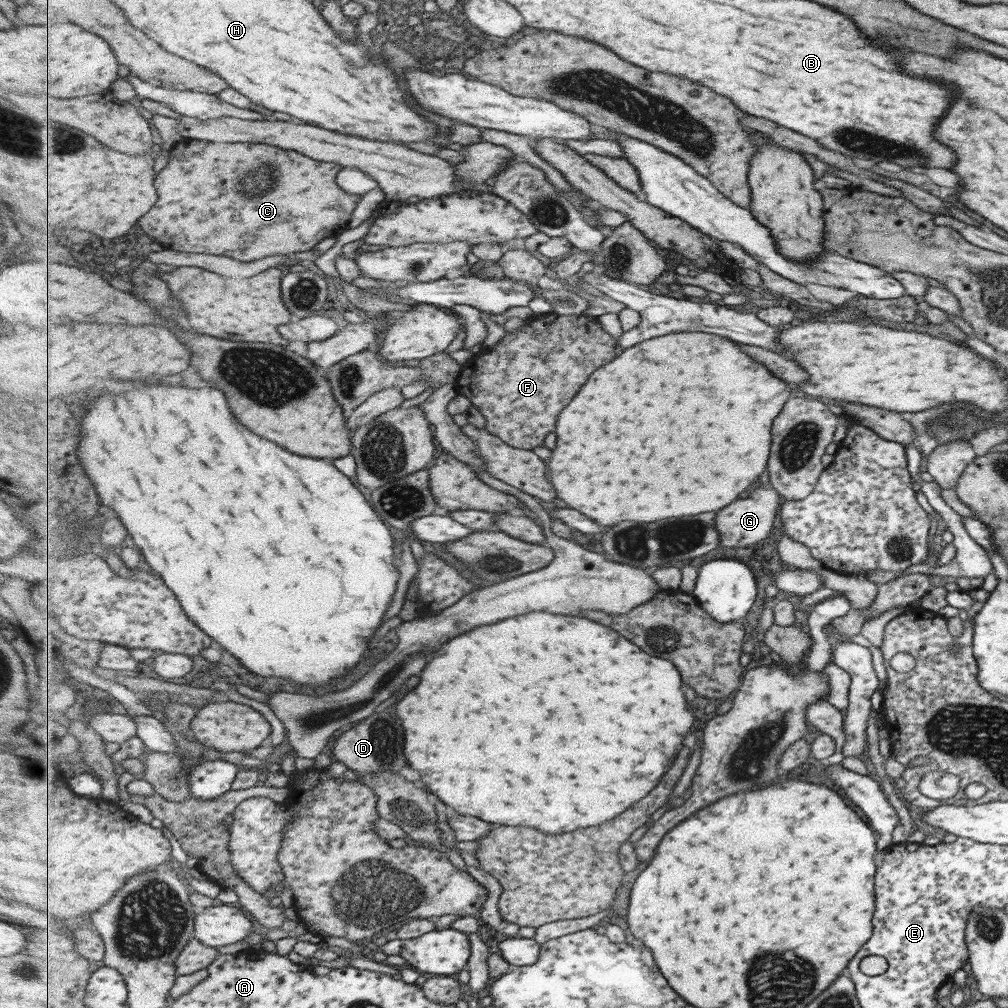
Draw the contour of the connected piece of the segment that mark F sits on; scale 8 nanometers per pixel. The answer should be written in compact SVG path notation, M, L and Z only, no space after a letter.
M555 311L535 314L525 320L515 333L505 334L499 345L473 355L464 365L455 385L458 395L464 395L485 416L485 427L489 432L518 449L533 450L545 442L549 432L555 430L561 410L571 404L589 376L601 366L611 363L619 353L617 338L605 331L597 317L583 314L560 315Z

